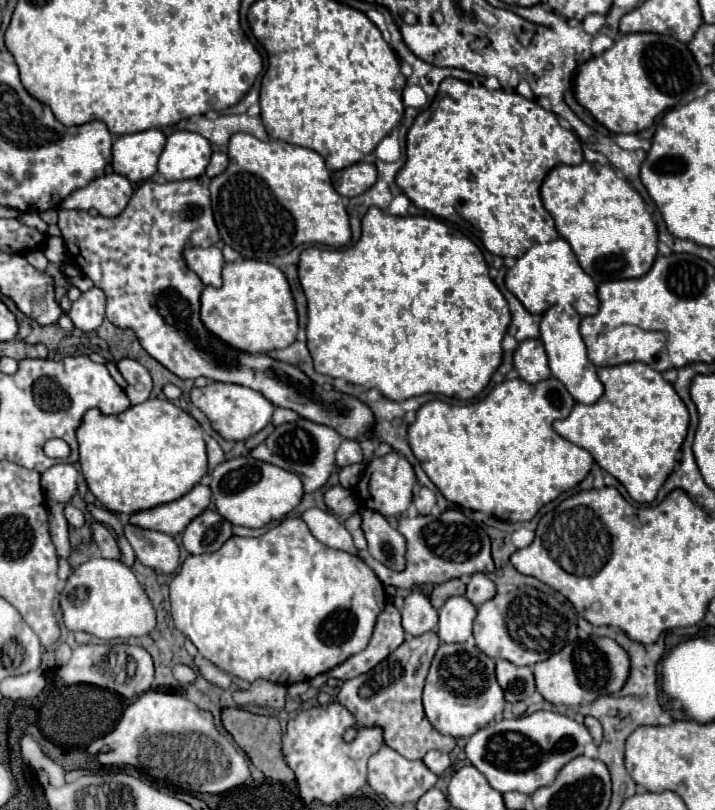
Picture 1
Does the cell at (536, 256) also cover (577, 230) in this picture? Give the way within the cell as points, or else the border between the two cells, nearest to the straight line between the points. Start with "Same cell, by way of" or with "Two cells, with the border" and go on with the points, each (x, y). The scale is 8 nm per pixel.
Two cells, with the border (560, 236), (571, 246), (581, 269), (597, 285)

